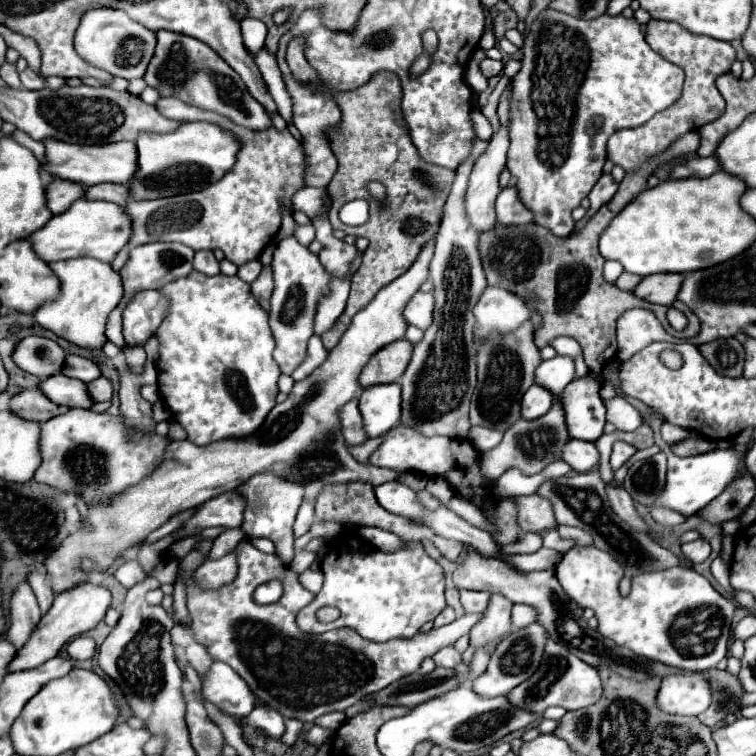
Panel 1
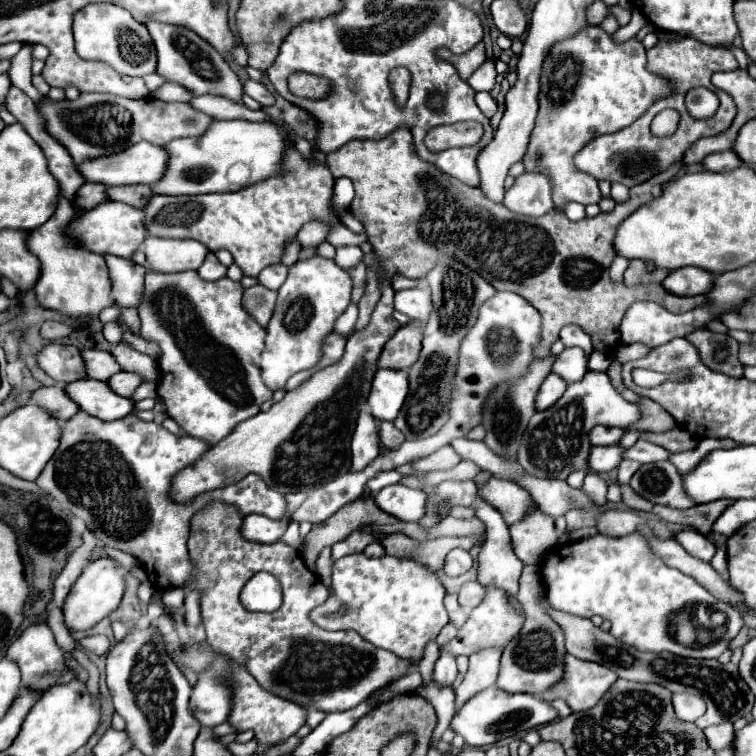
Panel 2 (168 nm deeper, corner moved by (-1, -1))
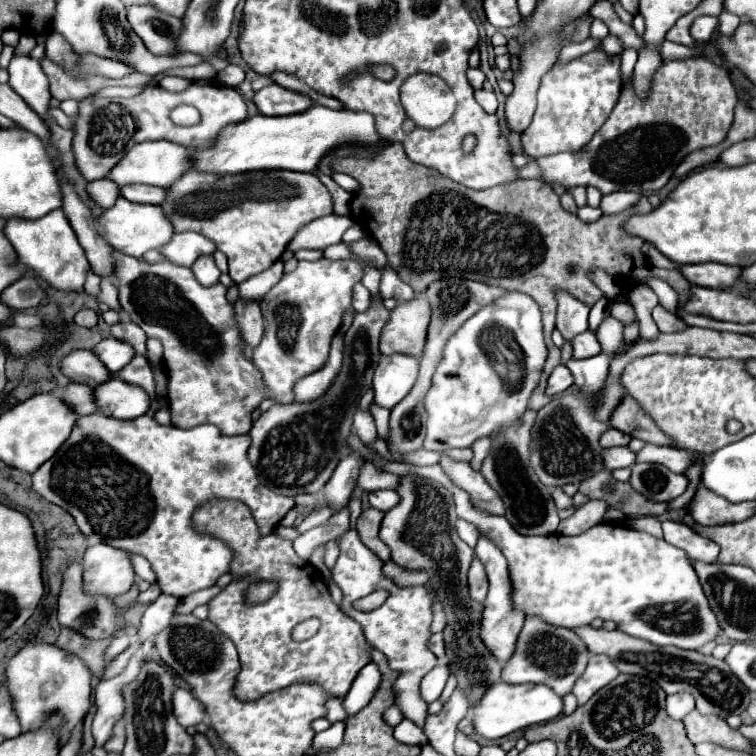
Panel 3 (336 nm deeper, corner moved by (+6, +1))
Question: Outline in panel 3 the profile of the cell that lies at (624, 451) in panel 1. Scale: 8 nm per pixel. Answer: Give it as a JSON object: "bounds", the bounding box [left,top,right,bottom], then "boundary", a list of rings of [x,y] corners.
{"bounds":[637,444,701,474],"boundary":[[[647,444],[641,452],[637,452],[637,462],[659,462],[679,474],[685,472],[699,458],[701,456],[697,456],[695,452],[691,454],[687,450],[679,450],[671,446],[655,446],[655,444]]]}

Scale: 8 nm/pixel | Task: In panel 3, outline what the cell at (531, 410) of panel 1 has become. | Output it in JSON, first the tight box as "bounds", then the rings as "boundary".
{"bounds":[545,366,573,396],"boundary":[[[557,366],[553,370],[553,374],[549,376],[545,392],[549,396],[555,396],[555,394],[561,394],[563,390],[567,390],[571,384],[573,384],[573,374],[569,372],[569,368],[567,366]]]}

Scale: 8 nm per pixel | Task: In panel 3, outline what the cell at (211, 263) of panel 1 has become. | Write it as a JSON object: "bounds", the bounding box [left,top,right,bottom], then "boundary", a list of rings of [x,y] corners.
{"bounds":[191,256,221,286],"boundary":[[[201,256],[201,258],[191,266],[191,270],[193,270],[195,278],[197,278],[203,286],[213,286],[213,284],[217,284],[217,282],[219,282],[219,276],[221,276],[221,272],[219,272],[213,256]]]}

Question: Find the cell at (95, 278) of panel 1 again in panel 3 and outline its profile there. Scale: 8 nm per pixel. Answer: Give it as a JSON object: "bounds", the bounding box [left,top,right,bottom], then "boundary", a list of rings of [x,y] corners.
{"bounds":[3,210,89,290],"boundary":[[[61,210],[49,212],[45,218],[37,220],[7,220],[3,232],[19,260],[31,270],[35,270],[41,280],[47,280],[53,288],[59,290],[83,288],[89,262],[85,258],[85,250],[79,246],[73,228],[69,228],[69,220],[65,220],[65,214]]]}

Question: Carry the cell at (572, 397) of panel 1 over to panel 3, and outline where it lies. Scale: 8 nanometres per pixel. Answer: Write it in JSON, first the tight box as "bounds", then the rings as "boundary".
{"bounds":[601,428,631,448],"boundary":[[[609,428],[603,436],[601,436],[601,446],[603,448],[613,448],[613,446],[627,446],[631,442],[631,436],[625,436],[623,432],[617,432],[613,428]]]}

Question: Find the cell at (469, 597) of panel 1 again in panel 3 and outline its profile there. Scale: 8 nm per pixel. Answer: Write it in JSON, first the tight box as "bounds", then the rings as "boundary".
{"bounds":[469,558,489,602],"boundary":[[[475,558],[469,570],[469,594],[473,600],[483,602],[487,596],[487,590],[489,590],[489,582],[485,576],[485,566],[481,564],[481,560]]]}

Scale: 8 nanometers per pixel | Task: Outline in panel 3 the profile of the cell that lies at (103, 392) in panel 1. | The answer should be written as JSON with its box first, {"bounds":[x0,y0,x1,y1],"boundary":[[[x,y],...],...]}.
{"bounds":[117,356,155,394],"boundary":[[[135,356],[131,360],[129,366],[125,366],[121,372],[117,372],[117,376],[129,384],[137,384],[141,388],[145,388],[147,392],[155,394],[155,376],[153,376],[153,368],[149,364],[147,358],[143,356]]]}

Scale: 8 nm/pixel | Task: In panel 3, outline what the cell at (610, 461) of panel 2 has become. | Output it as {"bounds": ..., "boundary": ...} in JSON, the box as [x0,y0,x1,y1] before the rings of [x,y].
{"bounds":[603,446,635,470],"boundary":[[[627,446],[621,448],[609,448],[603,454],[603,462],[607,470],[615,470],[615,468],[629,468],[635,464],[635,452],[631,452]]]}

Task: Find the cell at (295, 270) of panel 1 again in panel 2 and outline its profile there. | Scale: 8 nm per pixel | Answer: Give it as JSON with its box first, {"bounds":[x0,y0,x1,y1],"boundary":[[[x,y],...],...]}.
{"bounds":[262,256,350,390],"boundary":[[[314,256],[288,268],[288,278],[278,288],[278,302],[266,328],[266,348],[262,352],[262,378],[272,390],[282,388],[292,374],[320,360],[320,344],[332,332],[332,322],[350,304],[350,290],[350,276],[334,260]]]}

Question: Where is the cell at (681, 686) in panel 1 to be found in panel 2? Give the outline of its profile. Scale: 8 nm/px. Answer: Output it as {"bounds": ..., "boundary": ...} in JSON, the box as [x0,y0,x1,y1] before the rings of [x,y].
{"bounds":[672,692,706,722],"boundary":[[[684,692],[672,694],[672,704],[674,704],[676,716],[686,722],[694,722],[706,712],[704,700],[698,694],[684,694]]]}

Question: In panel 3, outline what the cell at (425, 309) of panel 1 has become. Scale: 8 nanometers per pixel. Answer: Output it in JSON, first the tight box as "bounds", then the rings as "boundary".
{"bounds":[379,266,417,302],"boundary":[[[385,266],[385,268],[379,268],[379,272],[381,272],[379,288],[381,288],[383,298],[395,298],[397,302],[405,302],[405,300],[411,300],[417,296],[413,292],[413,288],[409,288],[409,284],[405,284],[393,268]]]}

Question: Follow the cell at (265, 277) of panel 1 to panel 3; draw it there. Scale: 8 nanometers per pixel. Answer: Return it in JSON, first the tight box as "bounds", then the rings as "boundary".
{"bounds":[233,300,263,348],"boundary":[[[237,300],[233,310],[235,310],[235,320],[239,324],[241,340],[245,342],[247,348],[255,348],[263,336],[263,316],[259,310],[259,302],[243,304]]]}

